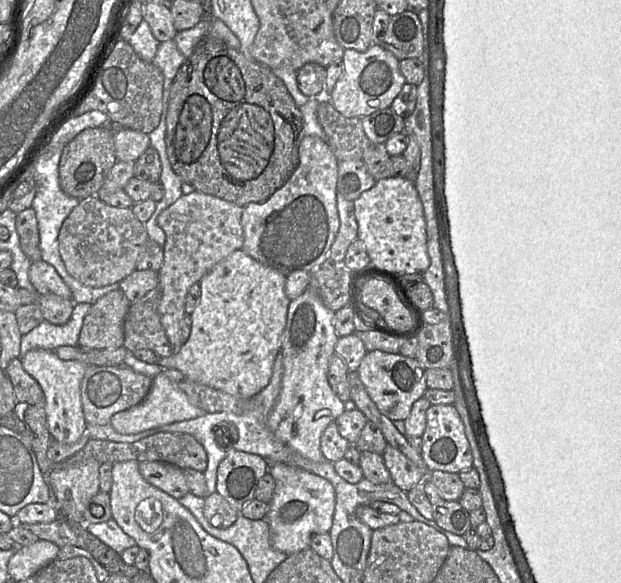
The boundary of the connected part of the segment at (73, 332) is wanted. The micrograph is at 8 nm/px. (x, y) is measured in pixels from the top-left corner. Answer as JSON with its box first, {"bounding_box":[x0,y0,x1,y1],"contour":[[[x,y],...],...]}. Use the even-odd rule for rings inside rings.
{"bounding_box":[20,303,92,357],"contour":[[[76,303],[69,321],[63,325],[54,325],[43,320],[29,333],[22,335],[20,357],[32,349],[55,350],[60,346],[78,345],[79,334],[92,304]]]}

